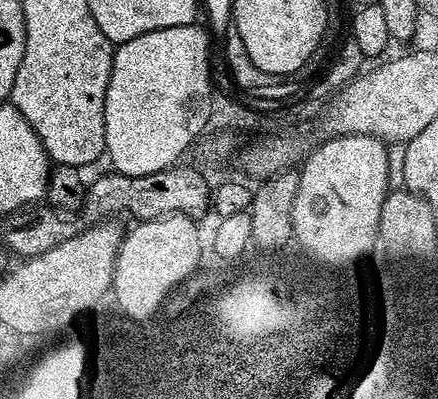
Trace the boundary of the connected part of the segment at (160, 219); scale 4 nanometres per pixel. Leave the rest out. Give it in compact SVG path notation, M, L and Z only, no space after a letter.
M172 212L168 216L157 216L151 220L143 220L127 231L118 248L118 257L114 267L114 283L112 297L122 307L121 315L132 320L151 320L163 310L163 305L170 298L172 291L186 279L199 271L198 259L202 256L204 240L198 237L195 217L186 216L182 212Z

